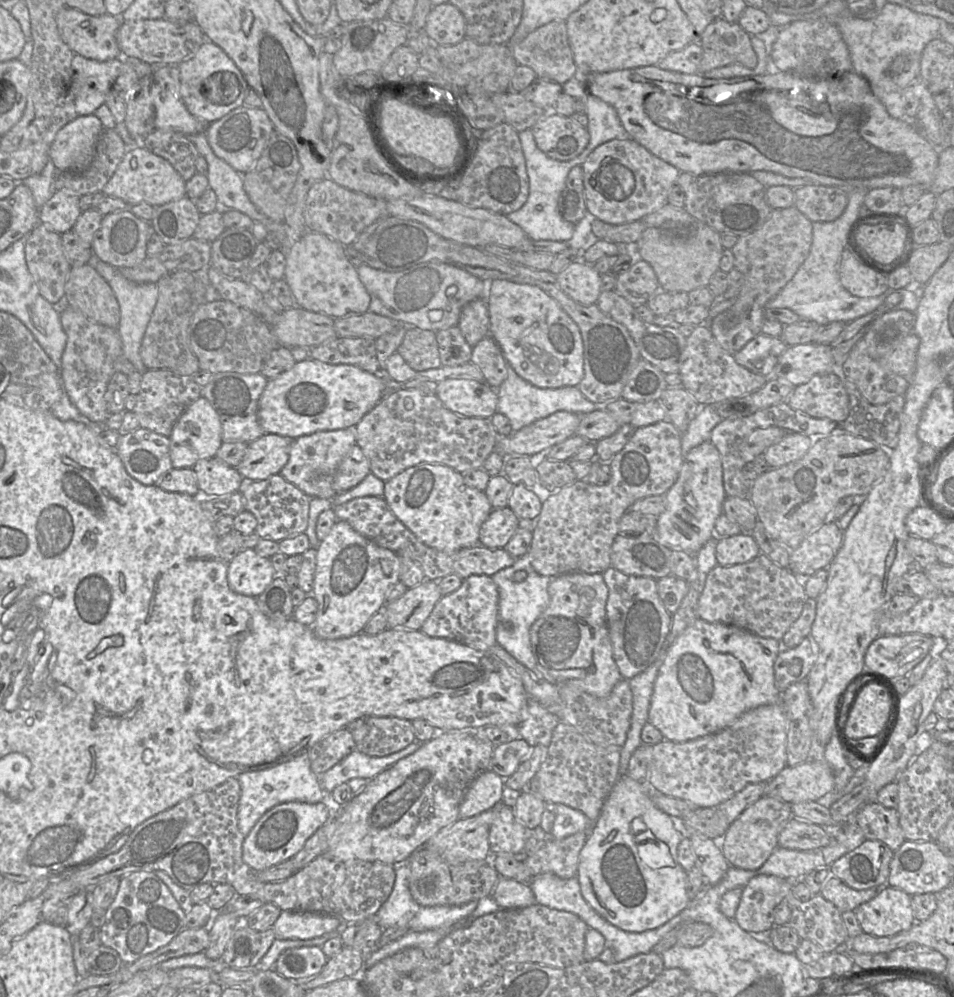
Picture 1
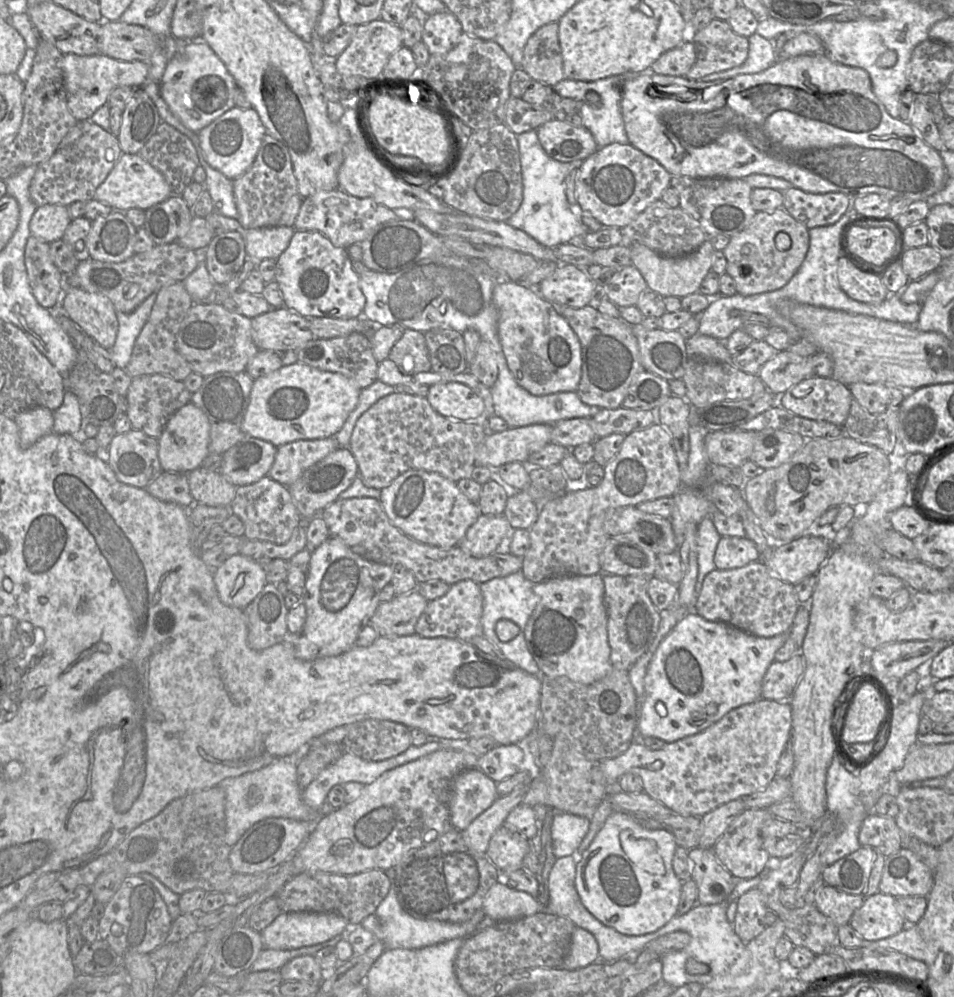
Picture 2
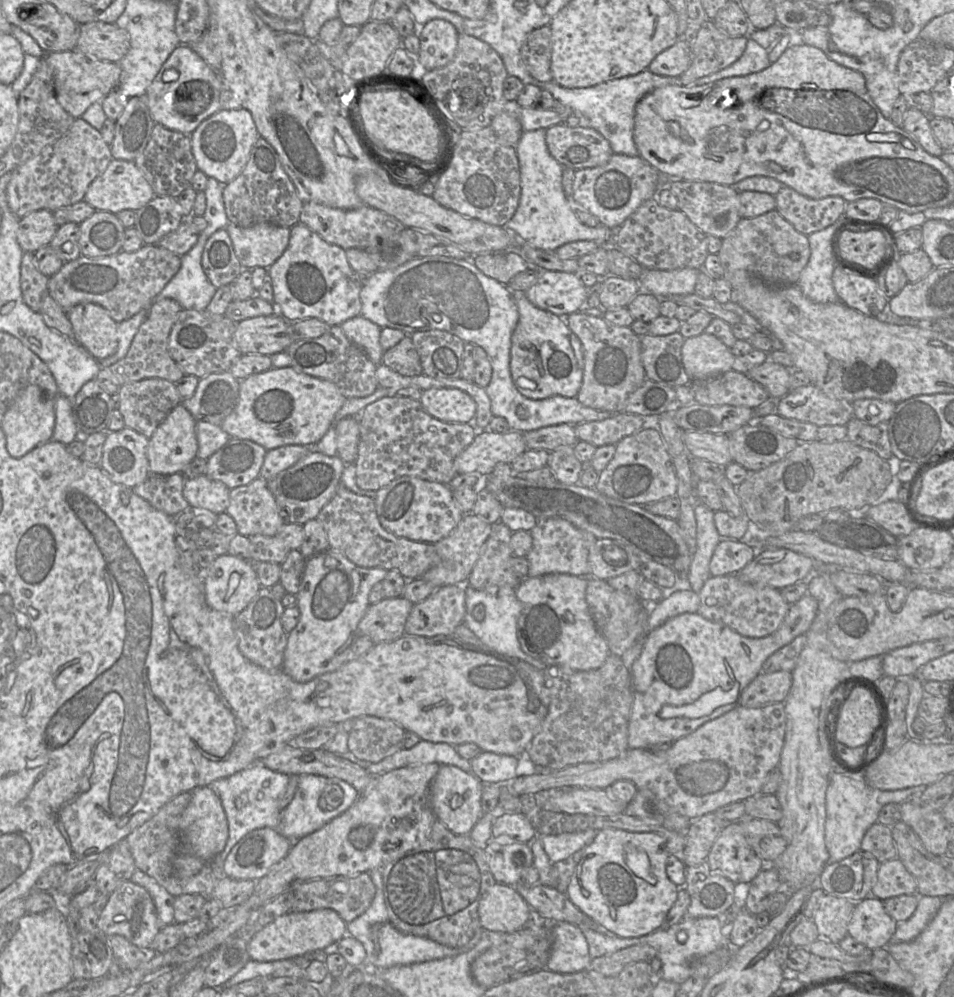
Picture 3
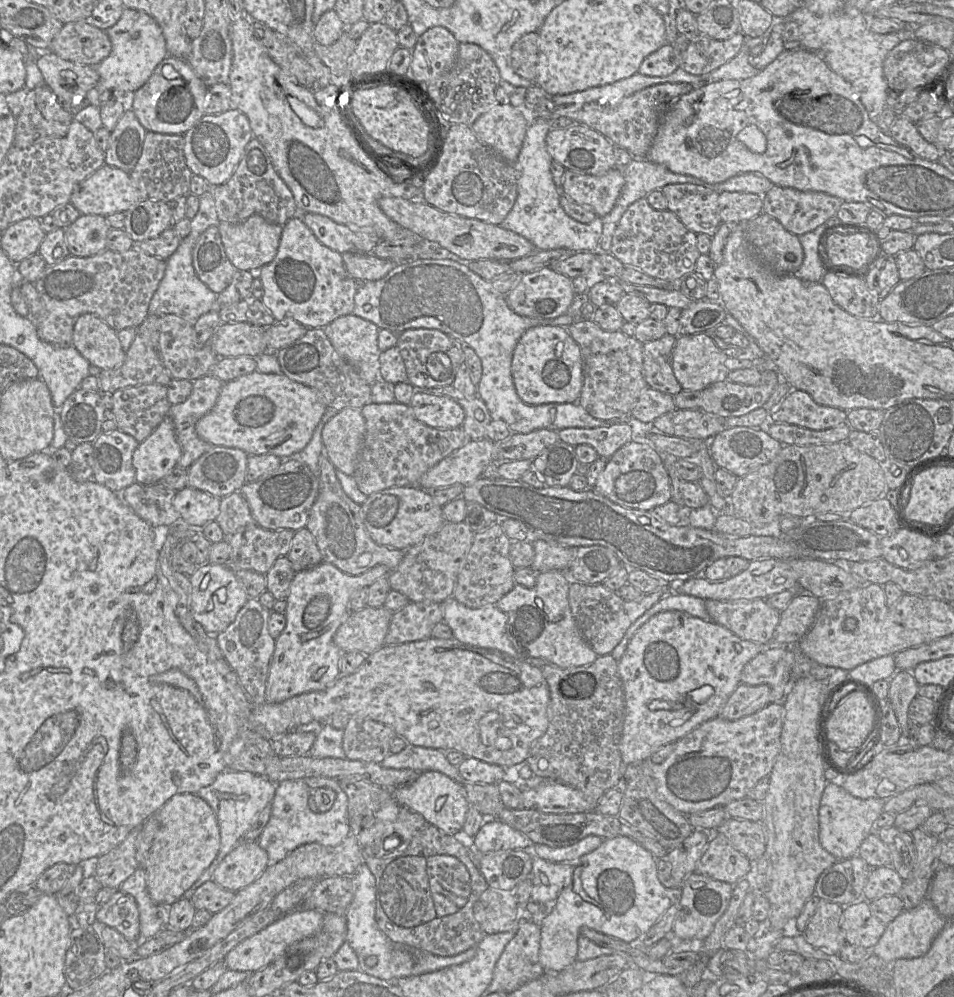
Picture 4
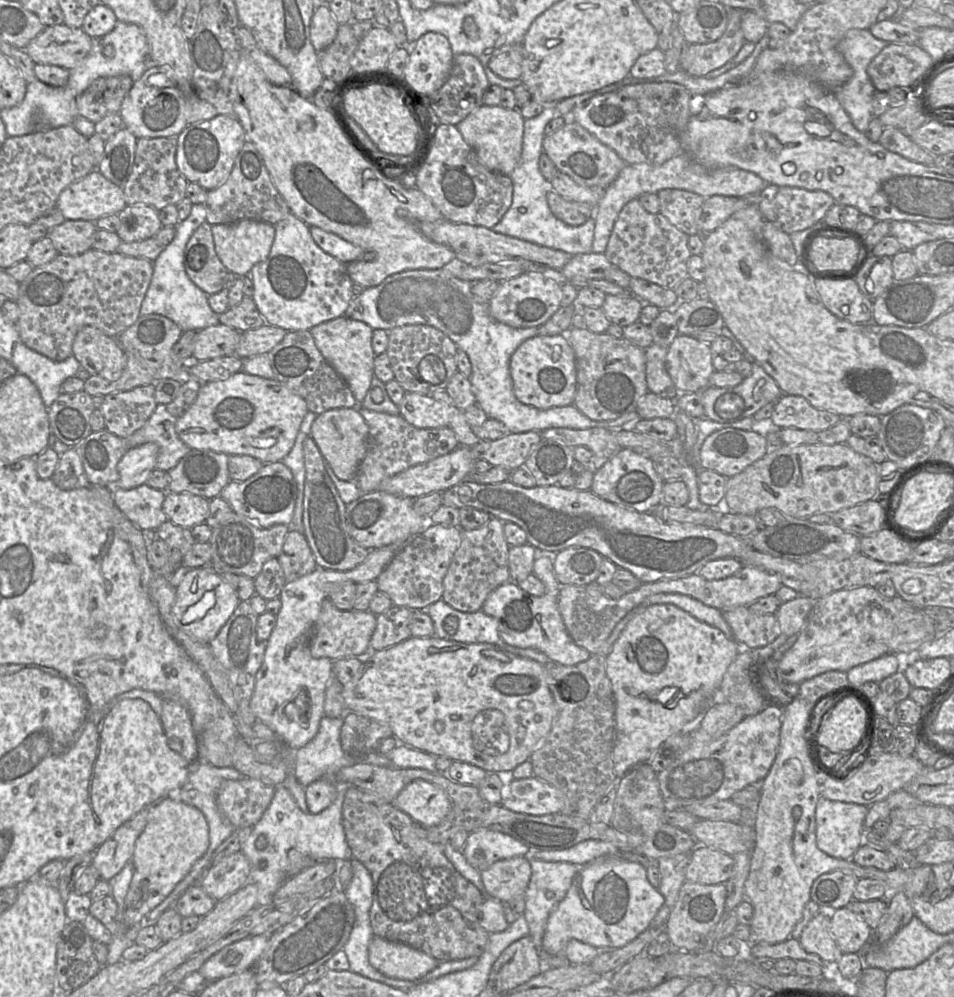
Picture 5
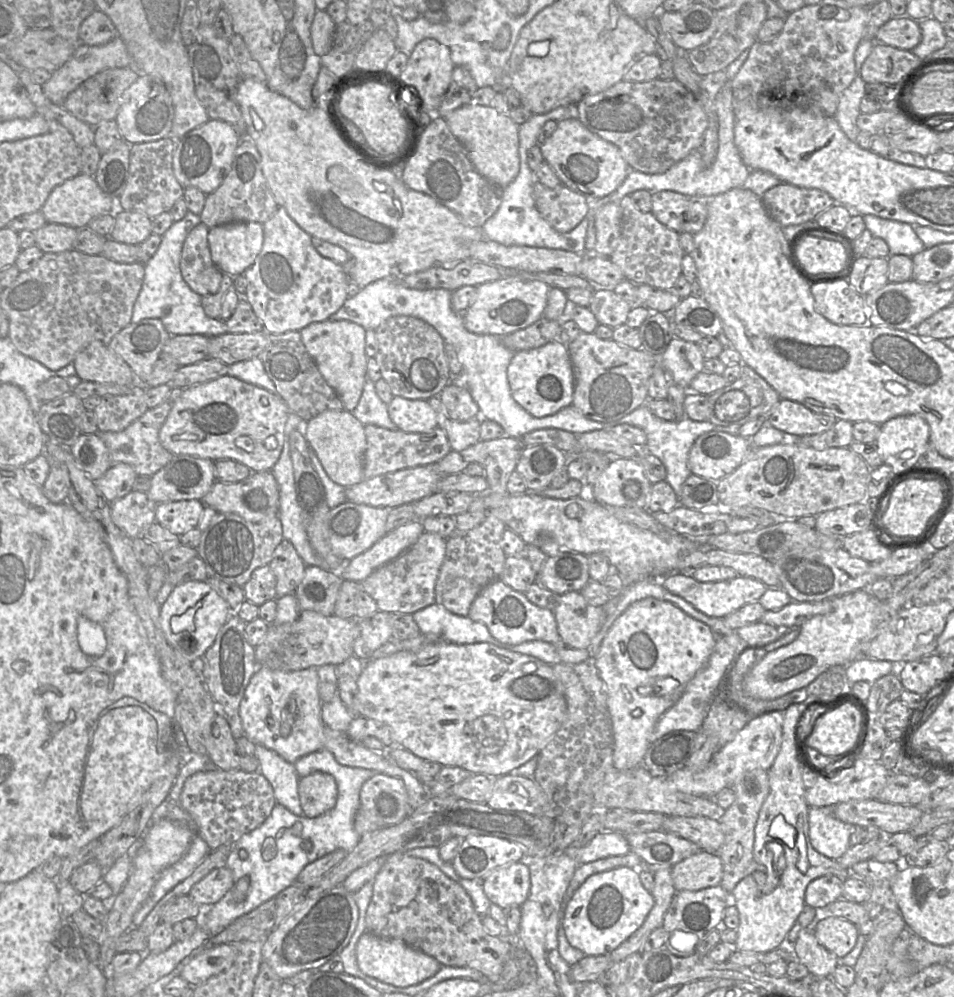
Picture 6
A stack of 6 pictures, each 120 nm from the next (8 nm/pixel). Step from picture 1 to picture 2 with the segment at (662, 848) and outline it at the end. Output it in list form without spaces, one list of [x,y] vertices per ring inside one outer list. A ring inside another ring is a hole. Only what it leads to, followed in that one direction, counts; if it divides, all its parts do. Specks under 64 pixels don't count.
[[[625,829],[620,833],[621,846],[629,859],[642,870],[654,875],[664,874],[665,865],[654,841],[636,838]]]

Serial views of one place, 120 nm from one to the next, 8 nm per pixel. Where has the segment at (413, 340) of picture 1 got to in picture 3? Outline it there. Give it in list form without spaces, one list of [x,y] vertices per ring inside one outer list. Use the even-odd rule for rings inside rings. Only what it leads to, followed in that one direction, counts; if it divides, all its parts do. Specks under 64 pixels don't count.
[[[410,335],[383,352],[382,363],[403,376],[423,374],[420,356]]]

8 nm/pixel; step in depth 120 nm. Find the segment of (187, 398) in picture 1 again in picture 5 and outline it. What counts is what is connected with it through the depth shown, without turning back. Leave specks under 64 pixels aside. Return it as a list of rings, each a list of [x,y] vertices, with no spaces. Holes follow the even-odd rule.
[[[148,384],[129,391],[115,392],[104,397],[98,408],[105,421],[105,430],[125,439],[145,425],[157,407],[155,401],[155,385]]]

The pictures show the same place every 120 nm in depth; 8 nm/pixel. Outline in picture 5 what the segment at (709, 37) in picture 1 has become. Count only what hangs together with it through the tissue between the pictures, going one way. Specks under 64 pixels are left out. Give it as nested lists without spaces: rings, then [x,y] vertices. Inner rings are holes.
[[[729,9],[729,20],[723,35],[706,44],[690,44],[682,69],[692,76],[705,76],[732,60],[746,42],[741,28],[744,10]]]

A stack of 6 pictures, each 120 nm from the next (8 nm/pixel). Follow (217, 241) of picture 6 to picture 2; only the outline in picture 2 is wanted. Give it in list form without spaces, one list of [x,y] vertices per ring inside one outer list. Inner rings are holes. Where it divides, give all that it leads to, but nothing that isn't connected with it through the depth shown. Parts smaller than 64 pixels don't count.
[[[274,226],[241,229],[248,256],[263,259],[277,259],[289,246],[294,227]]]

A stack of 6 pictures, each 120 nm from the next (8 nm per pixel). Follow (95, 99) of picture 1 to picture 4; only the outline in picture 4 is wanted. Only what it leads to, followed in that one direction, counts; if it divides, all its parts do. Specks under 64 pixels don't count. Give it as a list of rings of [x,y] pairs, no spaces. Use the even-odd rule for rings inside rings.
[[[49,50],[40,52],[40,55],[36,58],[36,64],[43,75],[46,85],[55,93],[59,102],[66,109],[79,109],[88,91],[99,80],[95,66],[80,65],[64,60]]]

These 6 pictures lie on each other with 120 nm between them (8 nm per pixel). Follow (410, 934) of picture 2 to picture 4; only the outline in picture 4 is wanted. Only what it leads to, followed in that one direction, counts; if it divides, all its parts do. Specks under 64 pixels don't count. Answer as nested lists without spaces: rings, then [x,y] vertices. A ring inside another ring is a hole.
[[[362,863],[353,874],[356,879],[356,891],[346,914],[347,936],[346,941],[355,951],[359,967],[358,969],[368,975],[394,981],[401,977],[420,975],[434,972],[449,966],[464,963],[474,957],[477,946],[453,956],[437,956],[424,951],[414,951],[402,945],[396,945],[378,927],[376,922],[376,879],[369,867]],[[368,956],[375,956],[377,963],[373,967],[365,964]]]

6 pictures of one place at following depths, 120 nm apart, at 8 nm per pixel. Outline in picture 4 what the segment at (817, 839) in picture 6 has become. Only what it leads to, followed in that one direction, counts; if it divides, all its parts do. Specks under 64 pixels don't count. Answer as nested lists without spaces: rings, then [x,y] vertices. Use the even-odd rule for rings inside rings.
[[[828,781],[819,808],[819,838],[822,847],[831,853],[837,861],[856,855],[862,842],[875,831],[876,820],[883,812],[886,800],[888,799],[857,798],[839,784]]]

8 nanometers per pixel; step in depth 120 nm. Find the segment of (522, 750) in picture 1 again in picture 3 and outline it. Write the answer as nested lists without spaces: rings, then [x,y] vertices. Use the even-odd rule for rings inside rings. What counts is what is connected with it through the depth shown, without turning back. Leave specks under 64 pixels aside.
[[[481,752],[470,761],[472,773],[484,784],[508,785],[516,776],[518,758],[492,752]]]

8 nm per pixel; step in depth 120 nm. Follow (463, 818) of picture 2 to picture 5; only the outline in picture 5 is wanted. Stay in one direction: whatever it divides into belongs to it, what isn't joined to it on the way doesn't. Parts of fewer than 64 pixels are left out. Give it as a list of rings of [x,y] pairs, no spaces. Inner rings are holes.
[[[420,779],[406,785],[392,804],[424,827],[439,824],[453,808],[442,788]]]

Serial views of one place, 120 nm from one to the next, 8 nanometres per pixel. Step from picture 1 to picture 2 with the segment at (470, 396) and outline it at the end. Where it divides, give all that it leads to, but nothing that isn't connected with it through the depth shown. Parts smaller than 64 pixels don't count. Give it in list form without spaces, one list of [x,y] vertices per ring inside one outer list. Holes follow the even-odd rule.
[[[447,382],[429,386],[426,398],[437,413],[451,420],[482,419],[482,398],[463,383]]]

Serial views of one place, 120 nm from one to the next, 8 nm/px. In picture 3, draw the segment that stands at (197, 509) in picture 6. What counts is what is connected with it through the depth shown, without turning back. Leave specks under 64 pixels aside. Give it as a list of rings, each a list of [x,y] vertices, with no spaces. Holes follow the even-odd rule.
[[[202,474],[185,480],[183,496],[190,508],[206,509],[220,515],[229,506],[230,490],[224,483]]]

